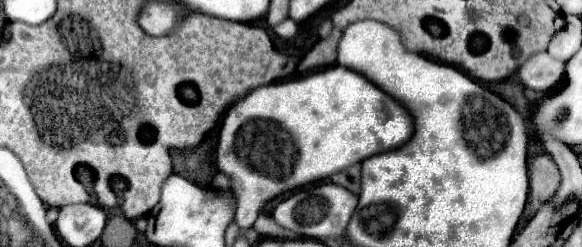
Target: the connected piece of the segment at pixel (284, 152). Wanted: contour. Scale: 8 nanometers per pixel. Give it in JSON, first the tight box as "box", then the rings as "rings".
{"box":[216,65,414,231],"rings":[[[334,65],[294,81],[258,87],[242,101],[238,101],[222,121],[216,149],[216,165],[232,179],[232,193],[238,199],[238,211],[234,221],[240,231],[248,231],[254,227],[258,213],[270,199],[282,195],[288,189],[328,179],[334,173],[344,171],[350,165],[360,163],[372,155],[398,149],[412,137],[412,133],[414,117],[400,101],[382,91],[362,73],[342,65]]]}

